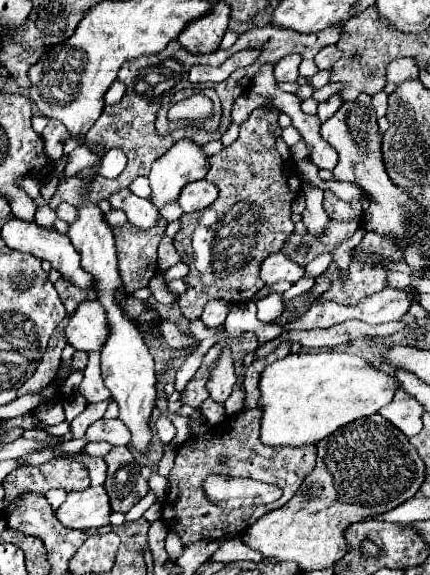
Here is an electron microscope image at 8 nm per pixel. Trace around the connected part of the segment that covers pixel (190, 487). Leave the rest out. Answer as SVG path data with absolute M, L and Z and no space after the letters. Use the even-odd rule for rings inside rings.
M246 409L236 415L230 415L220 423L220 435L210 435L202 439L188 439L176 449L174 467L168 475L168 491L162 501L162 521L168 531L178 533L184 545L192 545L198 541L218 541L232 533L242 533L248 525L258 521L264 513L270 513L282 505L286 505L302 485L304 477L314 469L316 447L266 447L260 443L260 409ZM224 473L228 477L240 475L256 475L256 481L274 483L282 489L282 497L268 505L244 507L244 509L222 509L212 503L202 483L208 475Z

